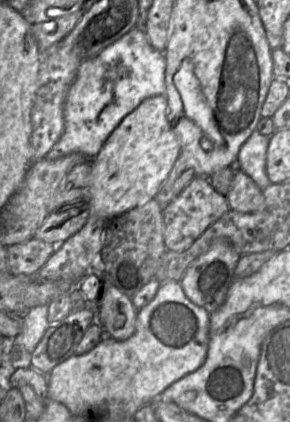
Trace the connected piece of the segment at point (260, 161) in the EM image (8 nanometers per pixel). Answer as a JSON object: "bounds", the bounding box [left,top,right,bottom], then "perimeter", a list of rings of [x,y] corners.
{"bounds":[237,129,272,189],"perimeter":[[[255,129],[241,146],[237,156],[240,170],[245,172],[261,189],[272,184],[266,173],[266,154],[270,137],[262,135]]]}

